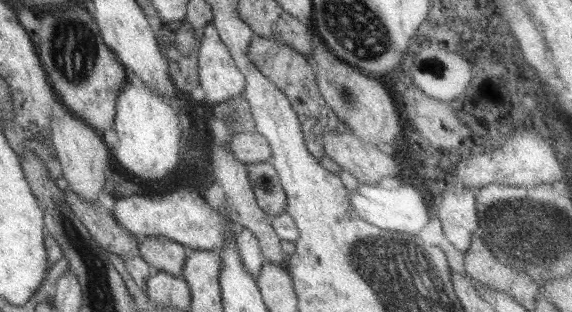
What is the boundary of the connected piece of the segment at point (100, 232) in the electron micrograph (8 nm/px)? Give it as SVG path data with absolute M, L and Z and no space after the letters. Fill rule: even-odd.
M65 187L64 202L72 208L96 243L106 251L123 257L139 245L139 239L121 227L112 214L111 200L99 198L94 202Z

